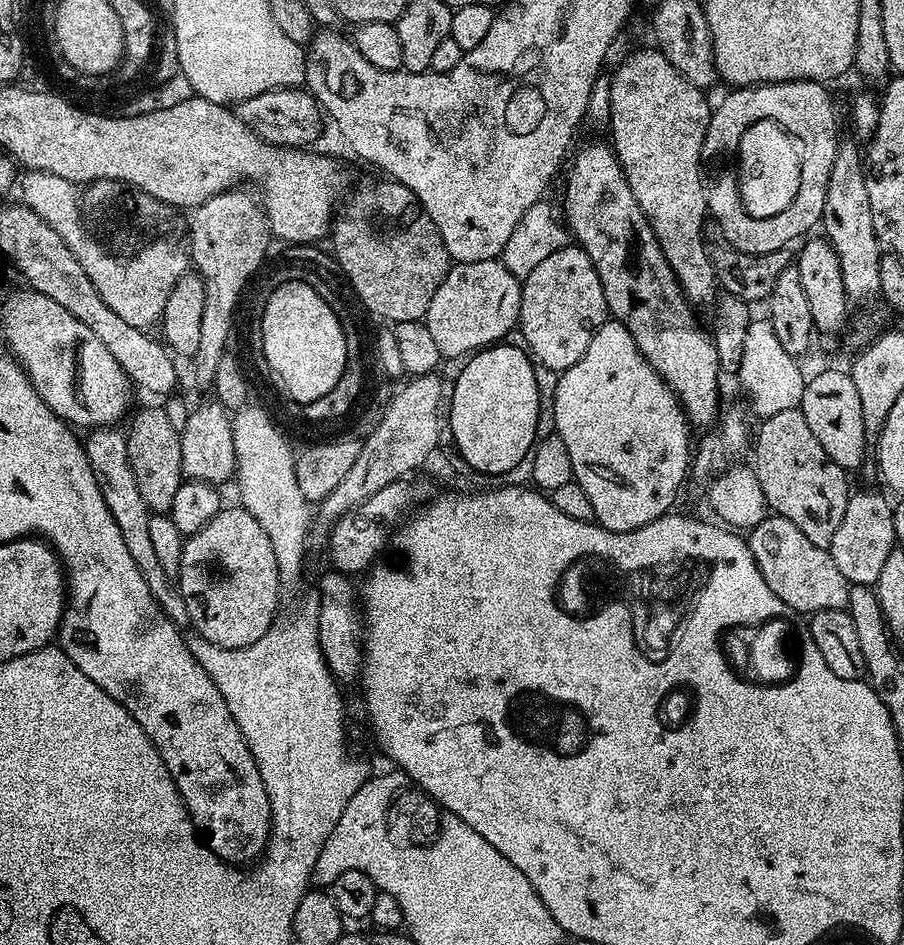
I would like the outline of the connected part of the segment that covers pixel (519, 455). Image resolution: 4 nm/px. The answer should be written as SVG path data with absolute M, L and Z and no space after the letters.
M501 346L496 352L490 352L487 348L480 350L484 356L480 354L480 360L472 360L472 364L468 364L468 372L460 376L460 388L454 393L456 404L446 408L446 425L453 431L453 440L462 458L474 470L496 476L512 471L522 458L526 458L526 452L533 449L538 439L538 389L535 367L529 358L518 358L517 352L504 350Z

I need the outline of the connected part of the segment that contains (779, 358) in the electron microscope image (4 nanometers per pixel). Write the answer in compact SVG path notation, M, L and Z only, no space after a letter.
M767 318L751 319L746 329L742 360L736 375L748 394L753 410L759 419L773 417L779 411L799 407L802 390L806 383L806 374L798 366L799 361L786 353L775 338L772 321Z

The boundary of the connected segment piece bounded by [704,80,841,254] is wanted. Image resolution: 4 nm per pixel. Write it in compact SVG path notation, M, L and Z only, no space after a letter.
M791 80L781 84L754 84L747 88L732 88L729 96L724 96L712 110L710 126L706 130L704 139L704 156L720 156L723 152L733 151L734 142L739 142L742 134L754 126L754 122L773 120L778 122L800 144L802 154L802 186L798 186L798 194L782 214L774 214L770 218L750 218L750 214L744 208L740 197L740 190L735 179L728 176L720 176L716 181L711 181L707 189L708 210L711 219L724 231L724 236L738 250L746 250L746 254L770 254L770 250L788 248L796 239L807 237L812 227L821 223L824 215L824 203L826 202L826 186L830 182L830 169L834 166L834 154L840 149L841 141L836 140L836 104L832 96L827 92L825 85L818 80Z

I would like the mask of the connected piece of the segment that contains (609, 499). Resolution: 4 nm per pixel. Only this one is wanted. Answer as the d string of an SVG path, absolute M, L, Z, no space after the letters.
M614 319L605 320L603 326L597 330L594 334L594 338L590 338L590 346L586 346L586 354L582 354L582 358L578 358L578 362L574 362L574 366L570 366L567 370L559 373L559 380L557 382L557 393L554 394L554 432L555 435L562 438L562 442L566 442L566 450L570 453L570 466L572 467L572 474L578 486L582 486L582 490L586 490L586 498L590 498L590 506L594 506L594 514L596 515L595 523L601 524L606 530L611 532L632 532L635 528L641 528L646 526L650 522L654 522L659 516L665 515L669 511L668 508L676 500L676 495L680 492L680 487L684 484L684 479L689 479L690 476L690 448L688 452L688 431L690 431L690 425L688 423L688 417L684 415L684 409L681 408L679 399L676 393L670 390L670 386L663 380L662 377L656 373L654 366L650 366L650 362L646 362L646 358L642 358L642 354L638 350L638 346L634 342L634 338L630 334L630 330L626 330L626 326L622 326L618 321Z

